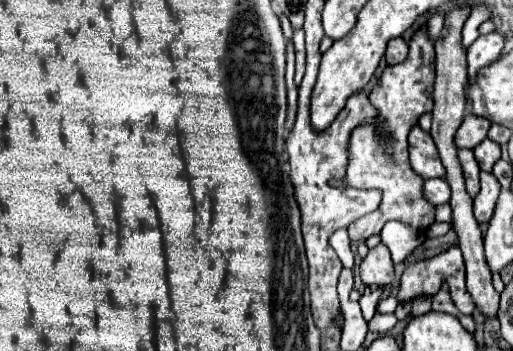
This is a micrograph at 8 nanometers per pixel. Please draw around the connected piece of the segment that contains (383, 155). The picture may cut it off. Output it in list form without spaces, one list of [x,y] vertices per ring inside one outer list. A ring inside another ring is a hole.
[[[420,30],[418,34],[414,34],[410,42],[408,60],[404,60],[404,64],[386,66],[378,84],[370,92],[370,104],[378,110],[378,116],[352,130],[348,142],[346,176],[342,180],[334,180],[334,184],[342,188],[346,184],[348,188],[358,188],[358,190],[378,188],[382,190],[382,202],[374,212],[362,216],[360,220],[348,226],[350,240],[366,242],[370,236],[380,234],[384,222],[388,220],[404,222],[418,232],[428,230],[428,226],[434,222],[436,206],[432,206],[422,194],[424,180],[410,168],[408,144],[406,144],[406,136],[410,128],[418,122],[418,118],[424,112],[430,112],[434,106],[432,100],[434,78],[436,78],[434,44],[428,40],[426,30]]]

